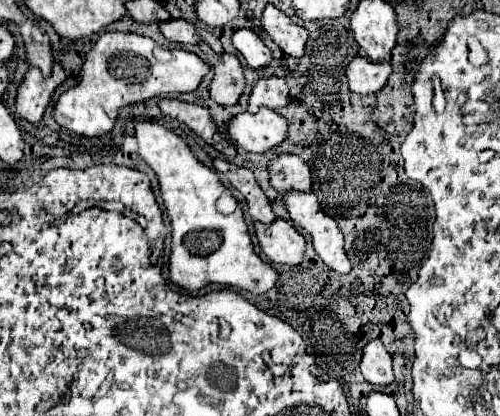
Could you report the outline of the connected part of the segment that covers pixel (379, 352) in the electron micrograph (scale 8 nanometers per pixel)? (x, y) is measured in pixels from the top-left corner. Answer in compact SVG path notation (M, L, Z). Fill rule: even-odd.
M371 340L361 354L361 374L371 384L389 384L393 382L391 356L381 344L381 340Z

